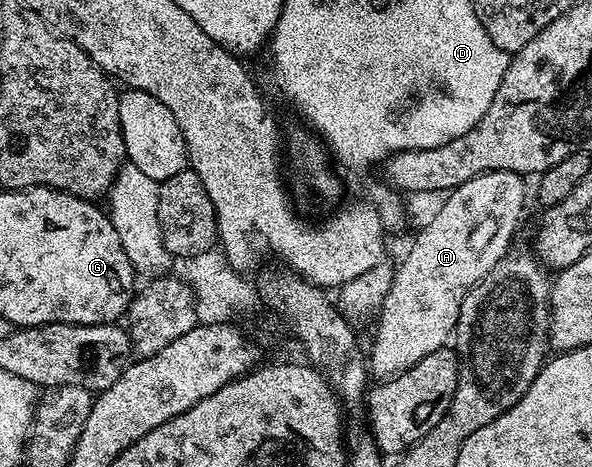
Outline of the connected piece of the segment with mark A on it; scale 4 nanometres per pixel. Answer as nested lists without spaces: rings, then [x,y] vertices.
[[[494,169],[461,183],[442,198],[443,206],[416,235],[403,262],[400,265],[398,263],[388,294],[377,310],[379,322],[375,325],[371,353],[369,349],[369,369],[374,376],[376,373],[376,378],[395,377],[413,367],[413,363],[421,363],[421,359],[433,355],[433,351],[444,348],[452,340],[465,295],[478,281],[485,279],[485,275],[489,275],[489,271],[493,271],[496,263],[512,248],[511,235],[523,213],[523,204],[527,201],[527,189],[523,181],[524,178],[513,171]]]

